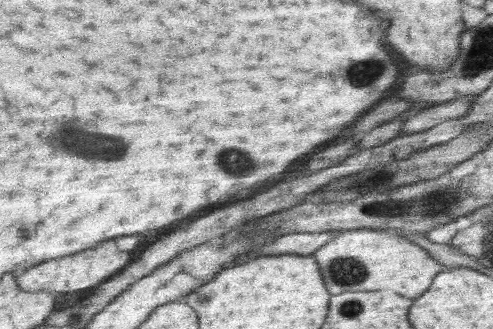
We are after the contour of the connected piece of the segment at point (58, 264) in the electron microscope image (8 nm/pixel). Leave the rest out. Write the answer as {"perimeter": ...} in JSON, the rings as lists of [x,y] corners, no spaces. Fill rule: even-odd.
{"perimeter":[[[106,240],[75,254],[37,263],[35,266],[24,270],[16,280],[17,285],[29,292],[77,292],[104,283],[117,270],[125,268],[129,264],[129,260],[131,260],[129,252],[119,250],[115,240]]]}

